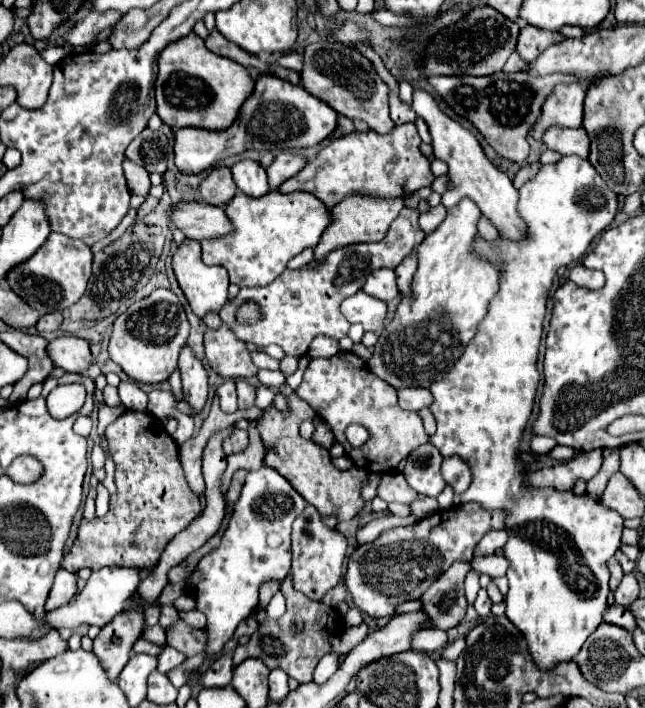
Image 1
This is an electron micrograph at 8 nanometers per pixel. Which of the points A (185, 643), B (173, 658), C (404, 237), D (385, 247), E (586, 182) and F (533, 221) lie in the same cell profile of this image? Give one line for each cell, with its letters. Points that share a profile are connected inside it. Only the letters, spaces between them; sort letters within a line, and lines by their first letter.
A
B
C D
E F

